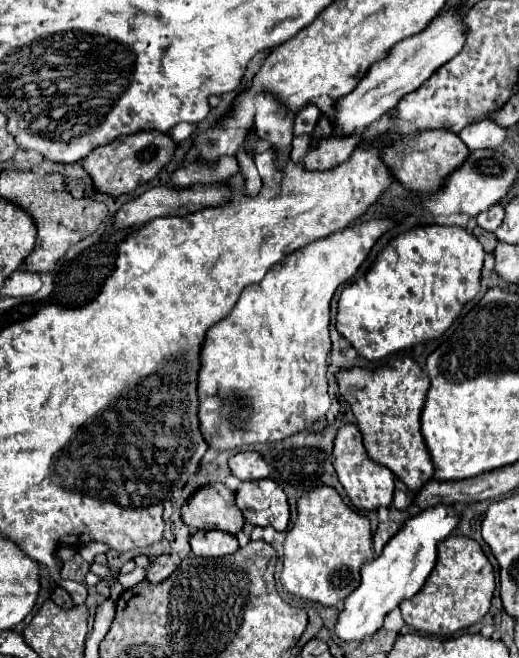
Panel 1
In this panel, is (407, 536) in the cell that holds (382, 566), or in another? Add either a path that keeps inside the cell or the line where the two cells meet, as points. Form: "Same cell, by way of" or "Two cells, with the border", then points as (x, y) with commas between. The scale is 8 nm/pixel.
Same cell, by way of (393, 553), (406, 552)

